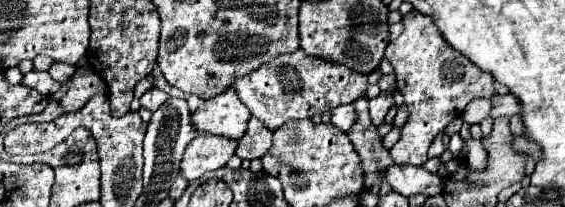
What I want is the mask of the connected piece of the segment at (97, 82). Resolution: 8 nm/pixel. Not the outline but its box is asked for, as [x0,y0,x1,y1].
[28,68,108,122]

